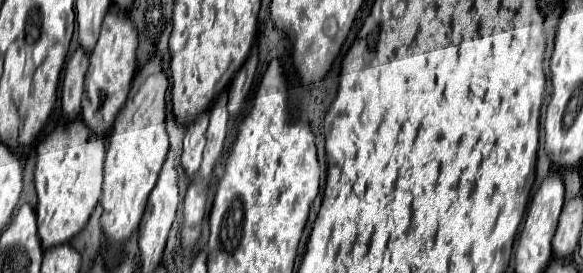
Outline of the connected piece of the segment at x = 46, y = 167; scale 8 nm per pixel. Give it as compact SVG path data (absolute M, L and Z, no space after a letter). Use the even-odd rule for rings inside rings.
M80 118L56 126L36 146L34 186L38 194L36 218L42 248L66 244L86 226L102 194L104 154L106 154L104 140L96 136Z

